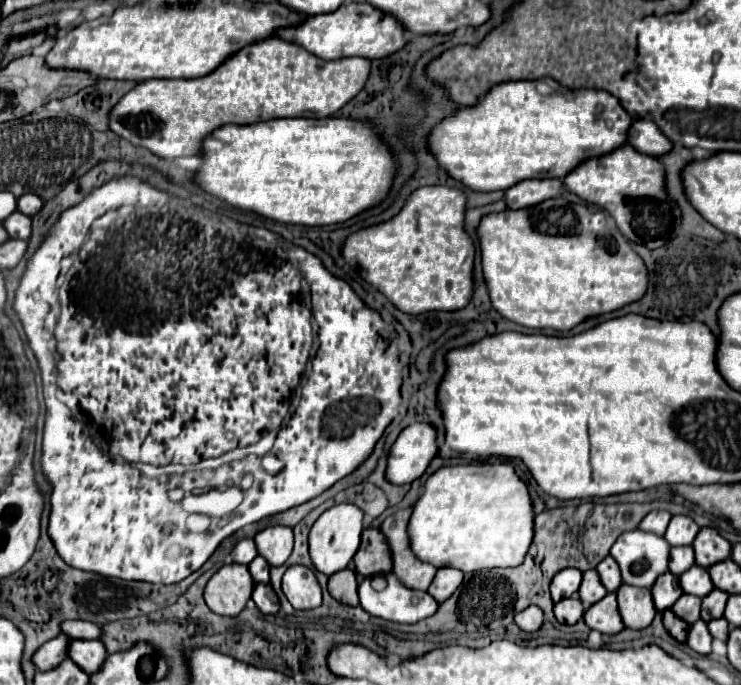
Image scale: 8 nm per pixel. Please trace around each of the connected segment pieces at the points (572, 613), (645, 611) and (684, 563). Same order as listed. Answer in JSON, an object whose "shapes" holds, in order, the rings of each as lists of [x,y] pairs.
{"shapes":[[[[578,596],[564,598],[554,604],[554,614],[556,614],[558,622],[562,622],[562,624],[576,624],[584,614],[584,606]]],[[[622,584],[620,590],[616,590],[616,596],[618,596],[618,610],[626,628],[642,630],[656,616],[656,608],[648,588]]],[[[672,546],[670,548],[670,572],[680,576],[694,564],[692,546]]]]}

